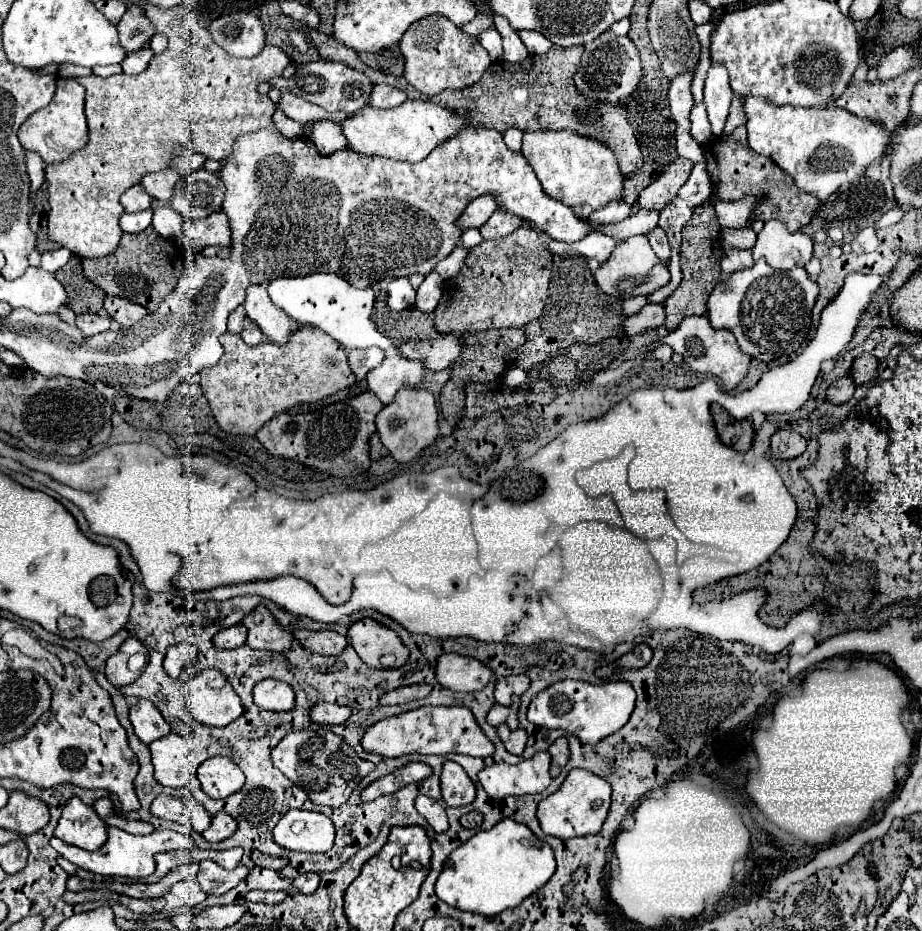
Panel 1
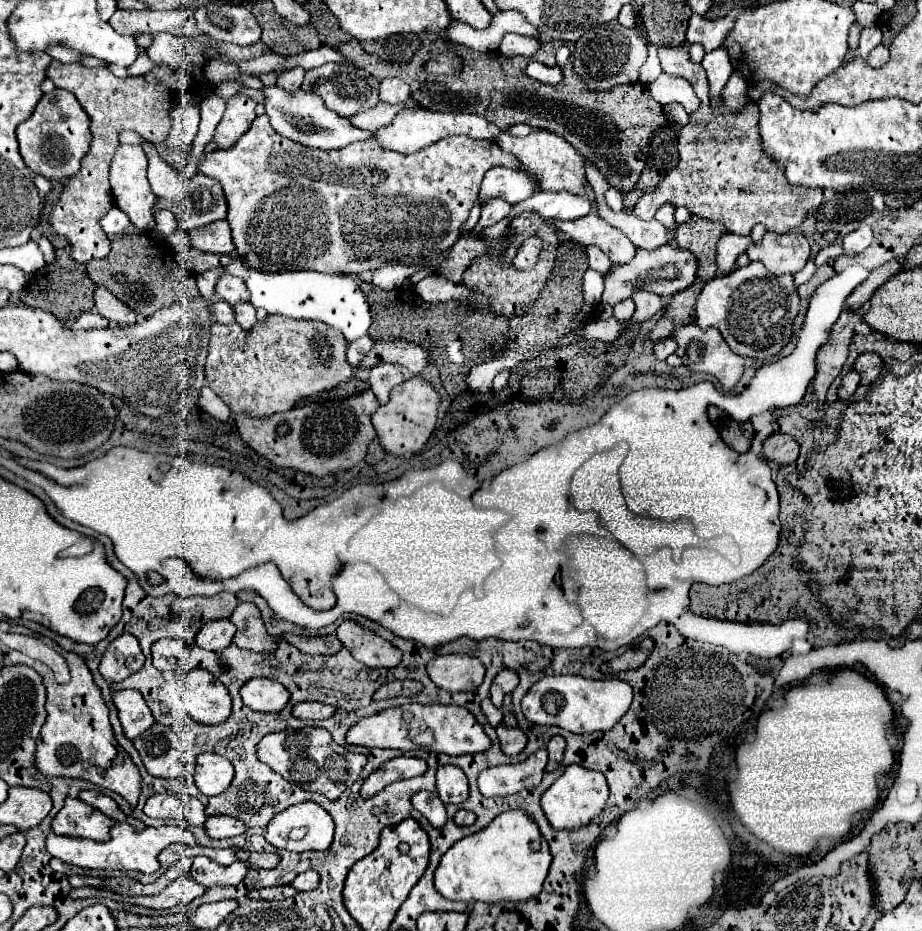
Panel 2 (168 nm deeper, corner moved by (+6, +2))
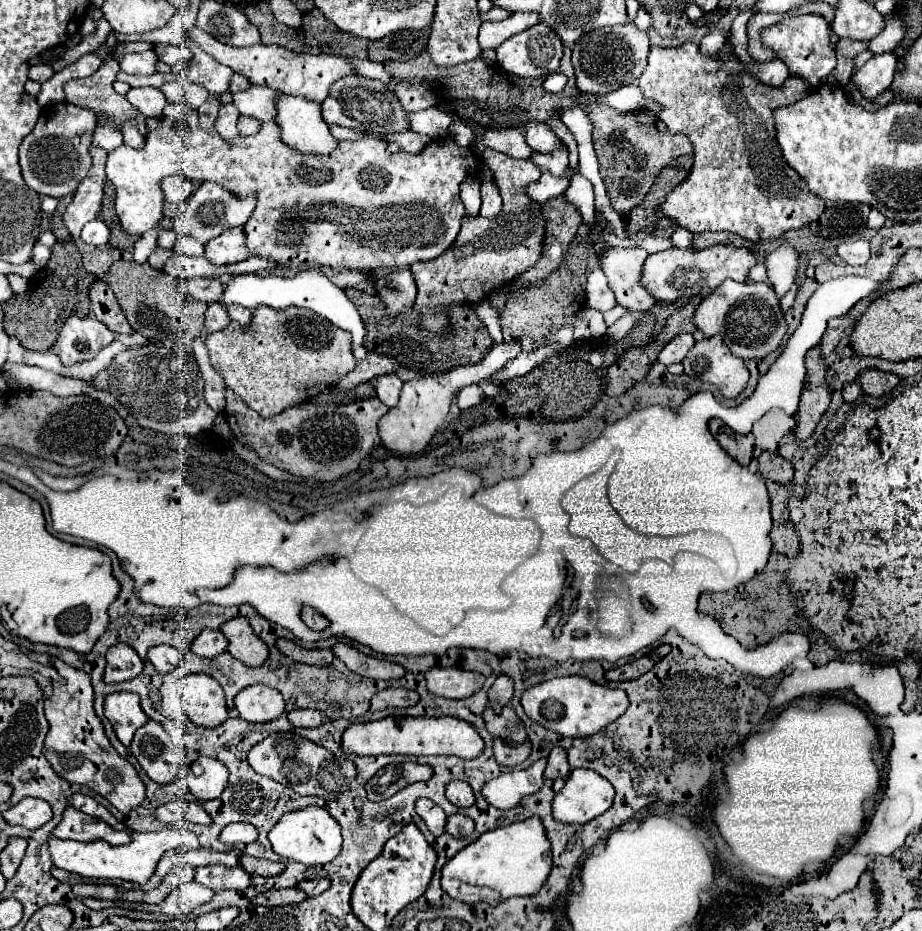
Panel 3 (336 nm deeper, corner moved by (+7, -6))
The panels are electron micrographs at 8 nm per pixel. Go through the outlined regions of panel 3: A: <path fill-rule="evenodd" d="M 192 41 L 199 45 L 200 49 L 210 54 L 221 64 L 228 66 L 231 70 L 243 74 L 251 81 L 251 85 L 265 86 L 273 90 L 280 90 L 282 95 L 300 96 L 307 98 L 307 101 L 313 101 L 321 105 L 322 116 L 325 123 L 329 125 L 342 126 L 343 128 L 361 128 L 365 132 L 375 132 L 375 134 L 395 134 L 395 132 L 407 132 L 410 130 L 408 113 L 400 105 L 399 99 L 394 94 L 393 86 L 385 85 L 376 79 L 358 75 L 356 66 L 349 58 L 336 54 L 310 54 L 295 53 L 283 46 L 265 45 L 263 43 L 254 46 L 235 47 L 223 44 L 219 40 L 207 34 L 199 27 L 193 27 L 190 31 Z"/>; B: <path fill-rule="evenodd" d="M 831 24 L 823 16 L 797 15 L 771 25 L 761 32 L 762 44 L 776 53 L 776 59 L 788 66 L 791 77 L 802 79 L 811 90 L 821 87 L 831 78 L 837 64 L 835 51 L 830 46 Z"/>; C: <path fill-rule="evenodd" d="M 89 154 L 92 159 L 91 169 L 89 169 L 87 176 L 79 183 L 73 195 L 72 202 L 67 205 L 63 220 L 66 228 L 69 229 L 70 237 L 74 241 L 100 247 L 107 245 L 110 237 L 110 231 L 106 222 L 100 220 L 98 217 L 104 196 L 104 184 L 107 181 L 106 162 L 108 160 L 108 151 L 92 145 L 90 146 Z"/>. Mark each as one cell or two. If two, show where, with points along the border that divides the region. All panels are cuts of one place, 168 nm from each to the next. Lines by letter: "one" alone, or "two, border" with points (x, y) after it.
A: two, border (357, 75), (351, 74), (337, 79), (329, 87), (326, 98), (321, 104)
B: one
C: two, border (97, 217), (88, 221), (81, 228), (79, 242)

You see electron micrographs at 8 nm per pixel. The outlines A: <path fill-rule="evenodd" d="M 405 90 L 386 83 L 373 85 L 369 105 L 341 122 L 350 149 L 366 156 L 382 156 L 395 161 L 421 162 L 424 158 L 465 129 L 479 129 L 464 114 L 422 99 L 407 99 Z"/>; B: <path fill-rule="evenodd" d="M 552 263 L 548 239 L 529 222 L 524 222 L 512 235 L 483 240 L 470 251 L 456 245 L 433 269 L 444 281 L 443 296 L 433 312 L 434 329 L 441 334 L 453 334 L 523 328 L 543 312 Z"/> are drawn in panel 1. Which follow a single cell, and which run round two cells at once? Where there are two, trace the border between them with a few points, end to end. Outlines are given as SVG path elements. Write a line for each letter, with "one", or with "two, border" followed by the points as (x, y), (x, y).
A: two, border (407, 99), (391, 108), (378, 108), (369, 105)
B: two, border (468, 250), (459, 271), (453, 278), (449, 278), (444, 282)

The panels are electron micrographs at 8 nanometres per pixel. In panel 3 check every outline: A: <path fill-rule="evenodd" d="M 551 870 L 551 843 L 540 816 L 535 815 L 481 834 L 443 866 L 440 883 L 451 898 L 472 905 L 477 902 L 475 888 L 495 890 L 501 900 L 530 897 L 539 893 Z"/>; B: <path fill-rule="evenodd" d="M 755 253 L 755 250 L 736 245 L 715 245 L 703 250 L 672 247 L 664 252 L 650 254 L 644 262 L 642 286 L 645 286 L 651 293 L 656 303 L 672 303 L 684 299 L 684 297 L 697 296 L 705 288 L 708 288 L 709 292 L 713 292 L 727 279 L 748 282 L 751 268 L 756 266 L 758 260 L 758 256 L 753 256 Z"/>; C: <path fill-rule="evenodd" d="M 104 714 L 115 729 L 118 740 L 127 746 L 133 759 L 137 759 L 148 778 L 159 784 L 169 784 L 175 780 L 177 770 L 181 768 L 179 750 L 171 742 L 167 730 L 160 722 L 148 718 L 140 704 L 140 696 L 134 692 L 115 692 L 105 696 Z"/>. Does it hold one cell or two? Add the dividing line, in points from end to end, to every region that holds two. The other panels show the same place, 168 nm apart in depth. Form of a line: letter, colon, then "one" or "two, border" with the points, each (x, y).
A: one
B: one
C: two, border (149, 719), (134, 732), (128, 747)

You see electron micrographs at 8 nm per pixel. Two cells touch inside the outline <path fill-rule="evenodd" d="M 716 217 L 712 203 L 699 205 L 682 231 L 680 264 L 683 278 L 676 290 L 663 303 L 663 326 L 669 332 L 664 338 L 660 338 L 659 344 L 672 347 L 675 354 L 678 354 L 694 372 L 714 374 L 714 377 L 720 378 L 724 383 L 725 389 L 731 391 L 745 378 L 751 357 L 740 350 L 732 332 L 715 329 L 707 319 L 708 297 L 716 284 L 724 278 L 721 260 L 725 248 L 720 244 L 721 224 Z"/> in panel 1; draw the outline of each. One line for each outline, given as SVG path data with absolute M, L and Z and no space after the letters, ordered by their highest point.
M712 203L699 205L694 209L693 216L688 220L682 231L680 264L683 278L676 290L663 303L665 308L663 326L666 330L674 330L687 317L705 315L708 297L710 297L716 284L724 278L721 260L725 248L722 248L722 244L720 244L721 224L719 218L716 217Z
M706 314L685 318L678 327L669 331L664 338L660 338L659 344L672 347L675 354L678 354L694 372L714 374L714 377L720 378L728 391L734 390L742 383L750 366L751 357L740 350L734 334L712 327Z

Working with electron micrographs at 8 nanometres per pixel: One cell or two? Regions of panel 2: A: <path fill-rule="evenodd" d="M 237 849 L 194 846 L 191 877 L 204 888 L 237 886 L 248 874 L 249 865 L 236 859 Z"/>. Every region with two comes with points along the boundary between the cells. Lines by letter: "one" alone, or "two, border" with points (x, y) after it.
A: two, border (196, 856), (204, 855), (226, 866), (237, 860)

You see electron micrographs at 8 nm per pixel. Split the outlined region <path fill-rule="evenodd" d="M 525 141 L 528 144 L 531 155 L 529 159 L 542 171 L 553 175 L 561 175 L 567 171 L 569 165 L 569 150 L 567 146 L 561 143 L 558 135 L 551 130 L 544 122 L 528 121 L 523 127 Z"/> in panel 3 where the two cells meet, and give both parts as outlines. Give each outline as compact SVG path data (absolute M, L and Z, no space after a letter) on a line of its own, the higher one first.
M528 121L523 131L531 152L548 153L561 145L558 135L544 122Z
M561 143L558 149L548 153L531 152L529 157L532 162L542 171L553 175L561 175L567 171L569 165L569 150L567 146Z

